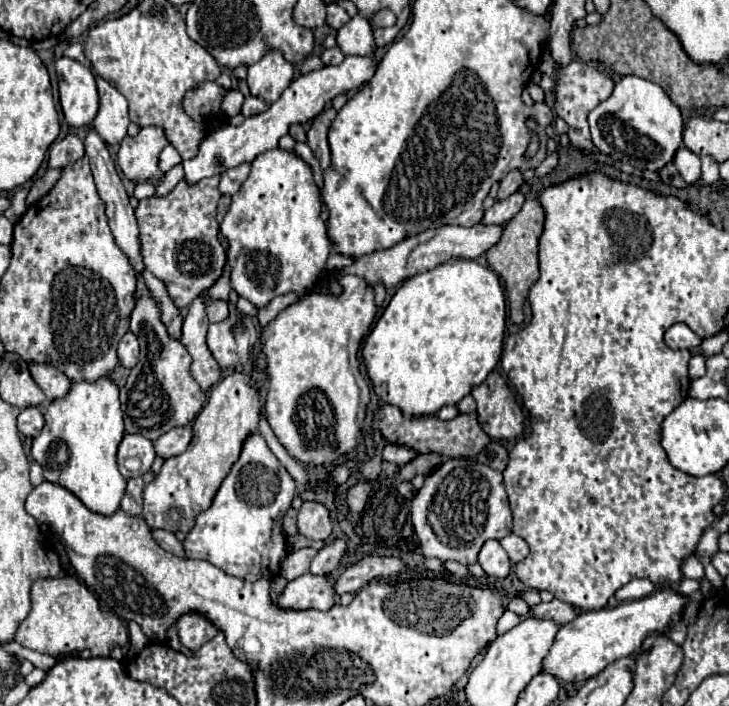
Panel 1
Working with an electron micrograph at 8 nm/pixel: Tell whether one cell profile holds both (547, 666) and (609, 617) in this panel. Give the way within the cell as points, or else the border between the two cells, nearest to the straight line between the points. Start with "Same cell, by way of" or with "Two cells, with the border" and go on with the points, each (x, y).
Same cell, by way of (577, 641)

